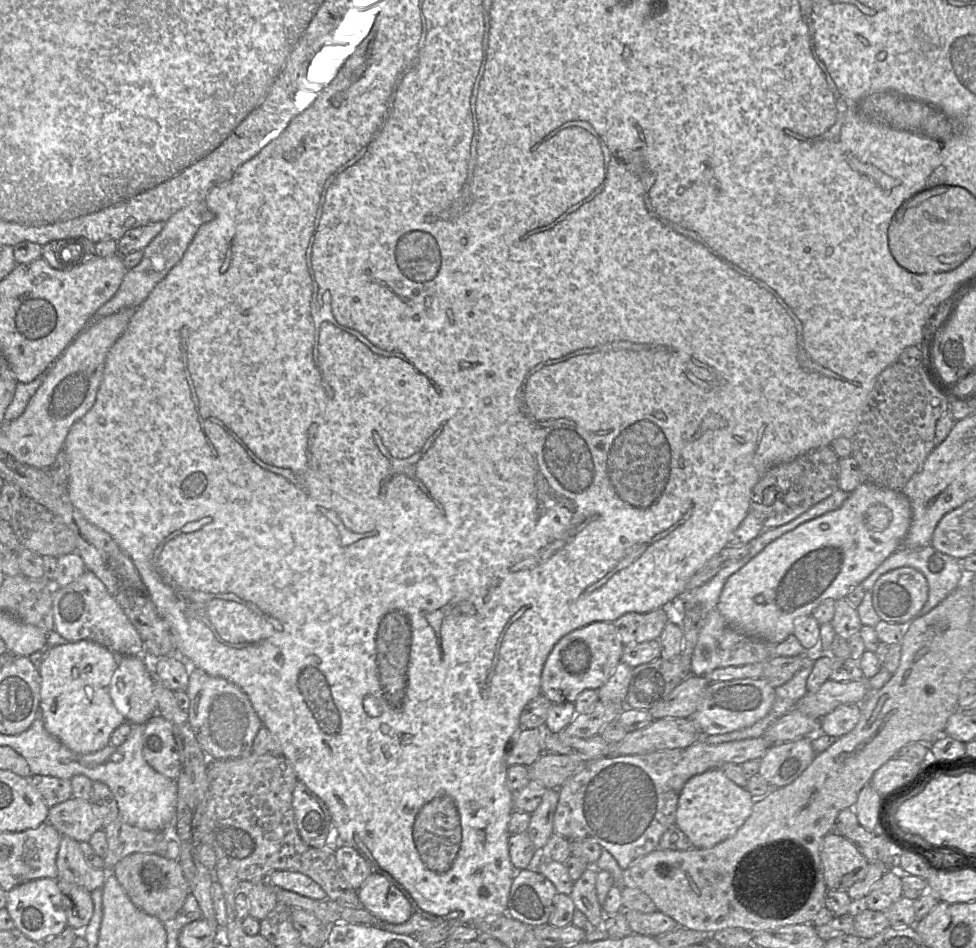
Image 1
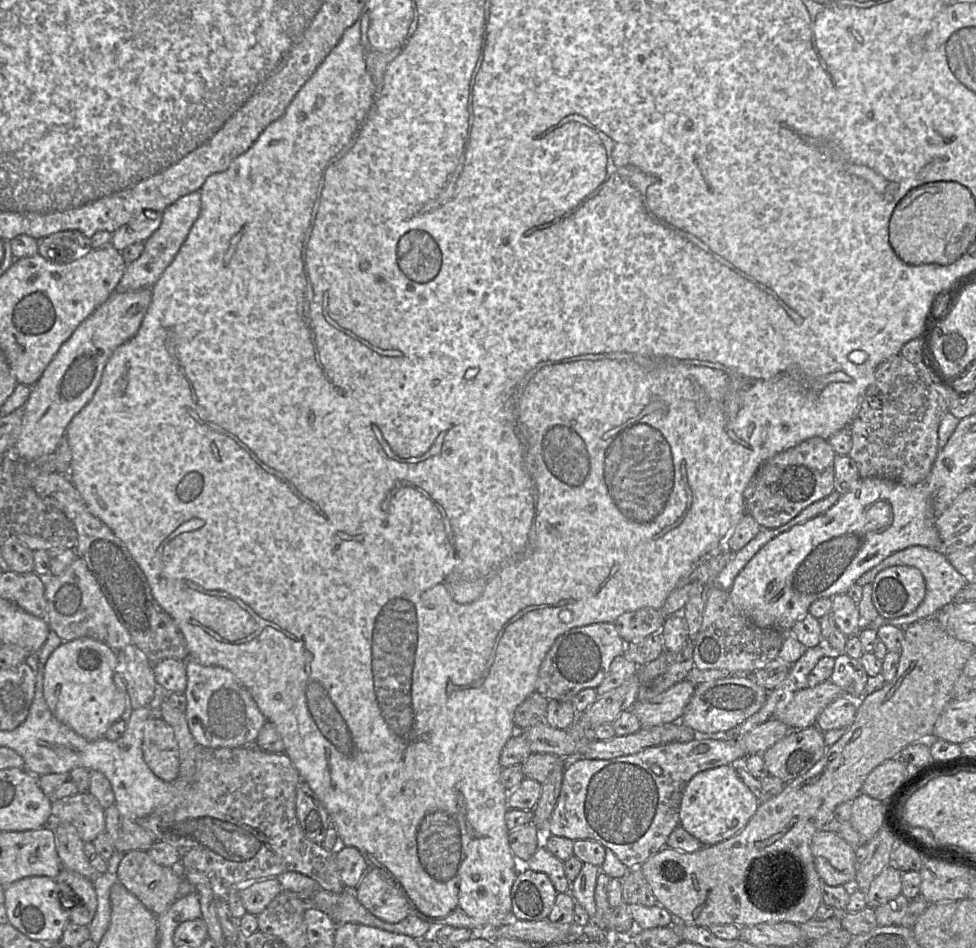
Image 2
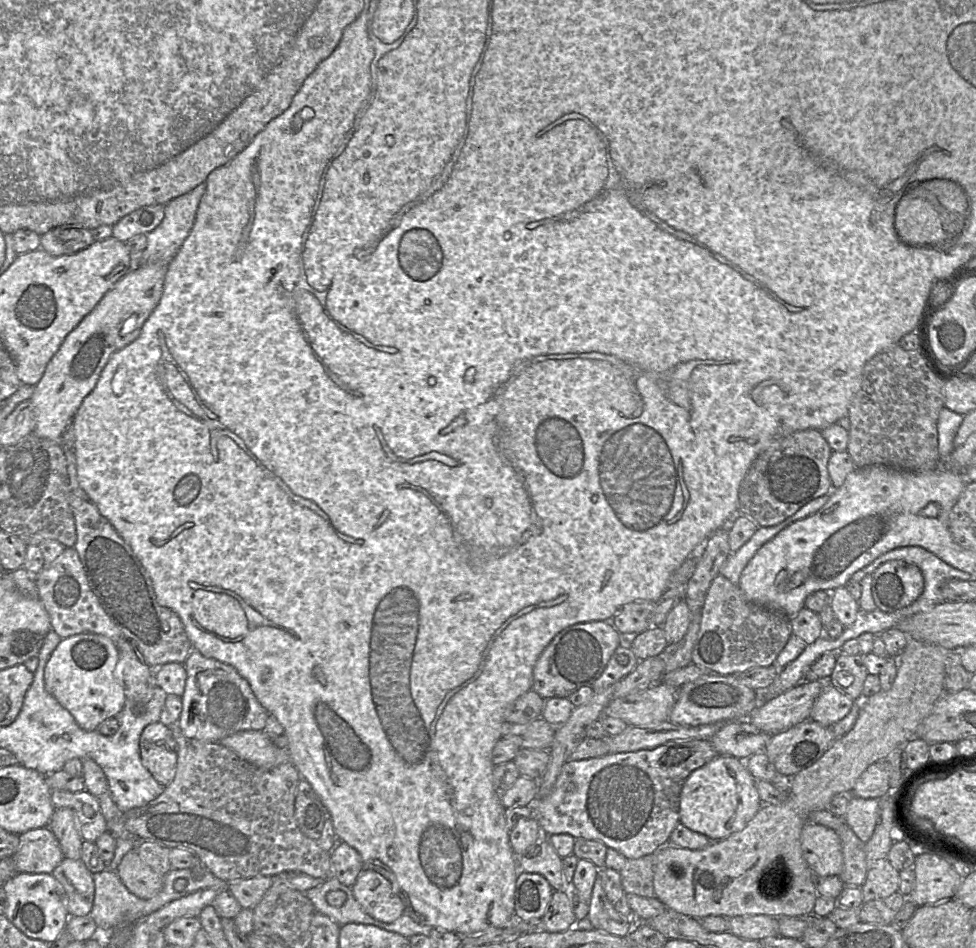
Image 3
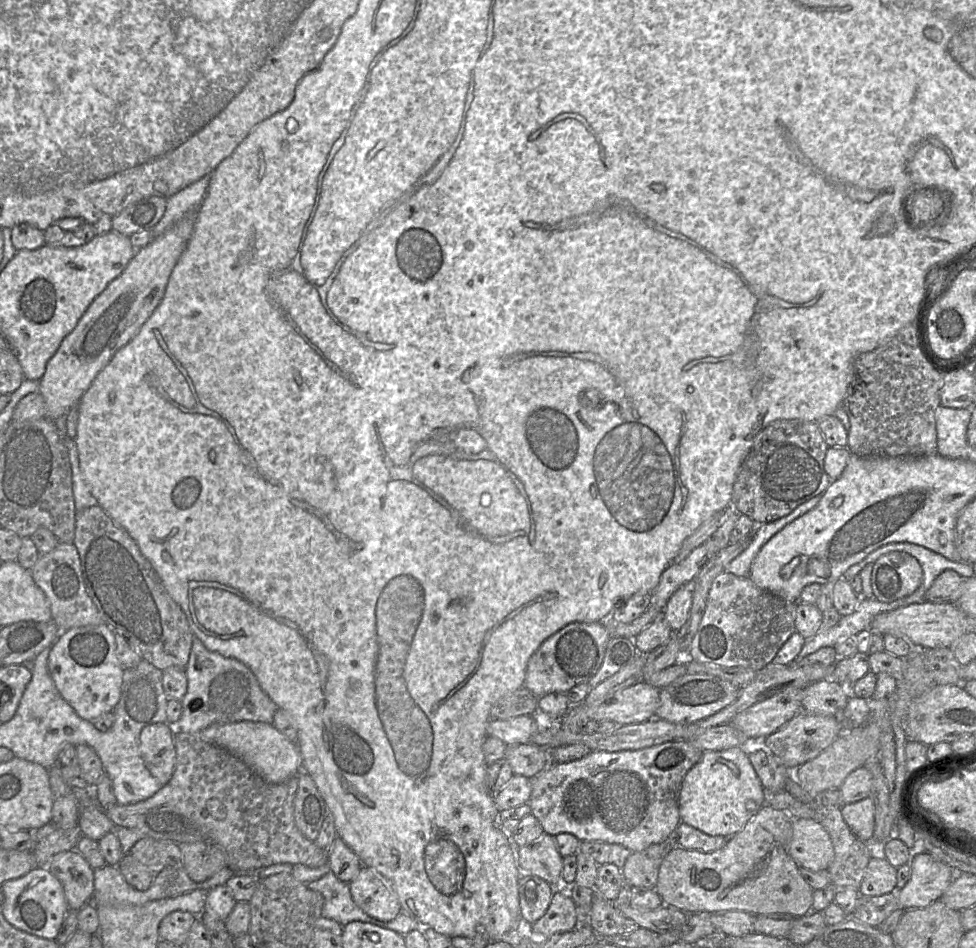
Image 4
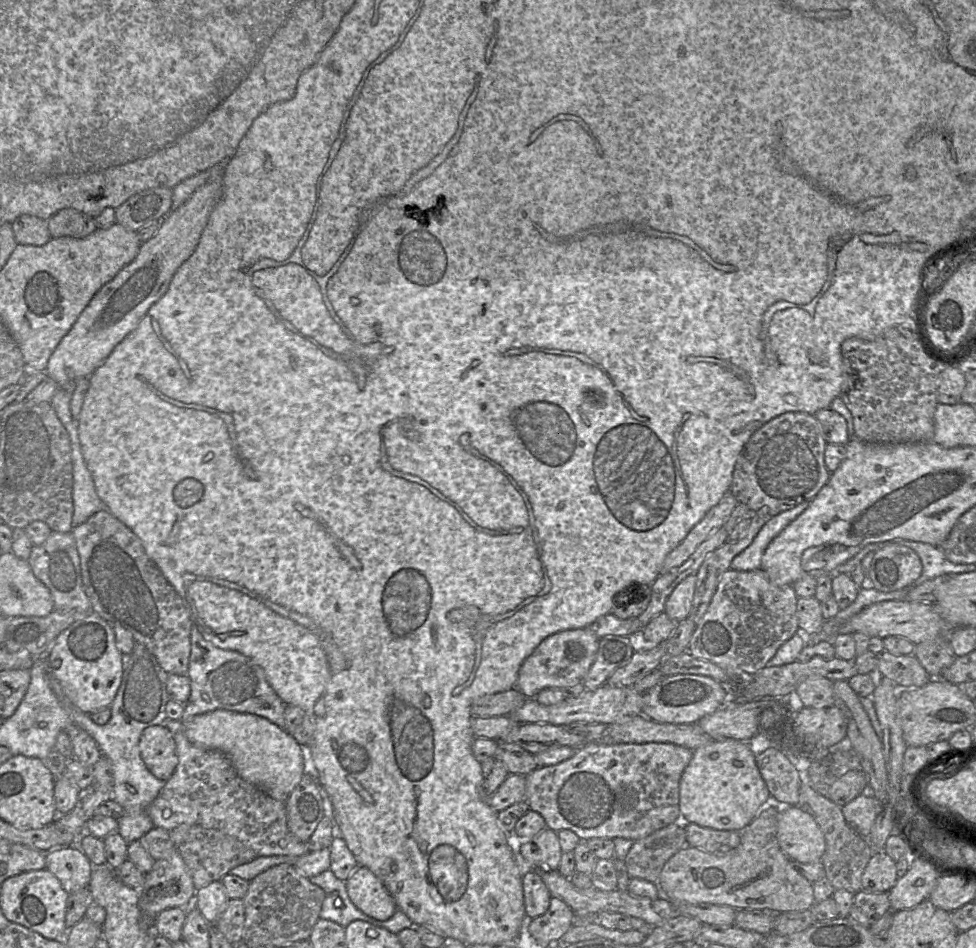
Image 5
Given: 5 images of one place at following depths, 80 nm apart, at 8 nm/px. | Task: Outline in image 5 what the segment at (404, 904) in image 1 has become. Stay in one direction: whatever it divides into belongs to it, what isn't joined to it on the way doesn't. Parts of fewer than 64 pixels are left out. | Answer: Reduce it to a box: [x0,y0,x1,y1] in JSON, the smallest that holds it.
[346,866,397,921]

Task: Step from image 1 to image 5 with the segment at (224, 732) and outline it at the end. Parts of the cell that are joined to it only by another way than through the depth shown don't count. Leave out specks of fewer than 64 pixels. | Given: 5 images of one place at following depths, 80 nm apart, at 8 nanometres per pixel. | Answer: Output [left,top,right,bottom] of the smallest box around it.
[180,623,286,729]

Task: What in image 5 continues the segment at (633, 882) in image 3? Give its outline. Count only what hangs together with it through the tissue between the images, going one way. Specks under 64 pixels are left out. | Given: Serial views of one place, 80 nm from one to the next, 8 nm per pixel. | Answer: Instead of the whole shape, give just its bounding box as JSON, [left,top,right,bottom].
[625,821,687,883]

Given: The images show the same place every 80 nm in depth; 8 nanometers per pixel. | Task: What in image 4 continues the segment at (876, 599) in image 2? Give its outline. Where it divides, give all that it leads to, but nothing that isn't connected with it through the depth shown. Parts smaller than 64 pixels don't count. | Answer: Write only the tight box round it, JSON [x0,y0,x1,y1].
[872,552,923,603]

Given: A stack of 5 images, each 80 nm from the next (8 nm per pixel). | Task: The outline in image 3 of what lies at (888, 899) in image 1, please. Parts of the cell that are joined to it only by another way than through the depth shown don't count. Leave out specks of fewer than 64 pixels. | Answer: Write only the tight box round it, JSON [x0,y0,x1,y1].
[861,858,899,902]

